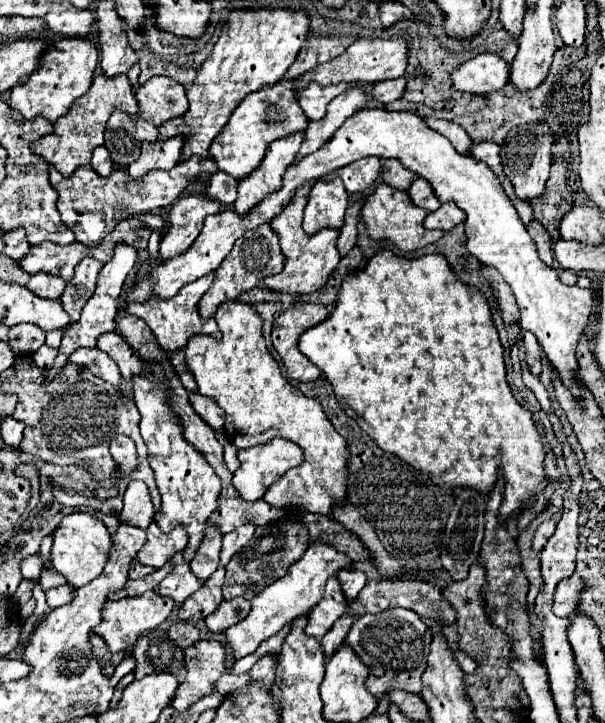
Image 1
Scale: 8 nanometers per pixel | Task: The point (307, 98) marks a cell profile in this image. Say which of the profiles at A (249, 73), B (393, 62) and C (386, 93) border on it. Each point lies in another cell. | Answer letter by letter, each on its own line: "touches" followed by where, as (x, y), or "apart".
A: apart
B: touches (323, 85)
C: apart

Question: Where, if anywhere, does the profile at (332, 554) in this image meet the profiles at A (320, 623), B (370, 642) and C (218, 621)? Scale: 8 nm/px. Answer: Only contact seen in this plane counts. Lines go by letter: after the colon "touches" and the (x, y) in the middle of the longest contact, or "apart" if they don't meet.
A: touches (321, 596)
B: apart
C: touches (241, 620)

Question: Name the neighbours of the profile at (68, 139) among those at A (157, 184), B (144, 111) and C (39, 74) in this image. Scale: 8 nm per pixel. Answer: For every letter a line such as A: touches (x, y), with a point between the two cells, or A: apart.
A: touches (70, 175)
B: touches (121, 111)
C: touches (76, 99)

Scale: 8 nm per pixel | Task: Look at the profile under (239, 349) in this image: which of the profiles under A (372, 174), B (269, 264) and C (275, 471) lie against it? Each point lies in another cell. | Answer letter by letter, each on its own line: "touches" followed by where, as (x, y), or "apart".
A: apart
B: touches (223, 303)
C: touches (288, 469)

